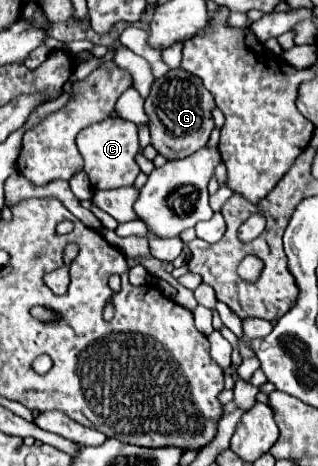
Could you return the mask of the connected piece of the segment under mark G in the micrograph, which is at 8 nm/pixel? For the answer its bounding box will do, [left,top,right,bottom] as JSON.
[145,68,215,160]

